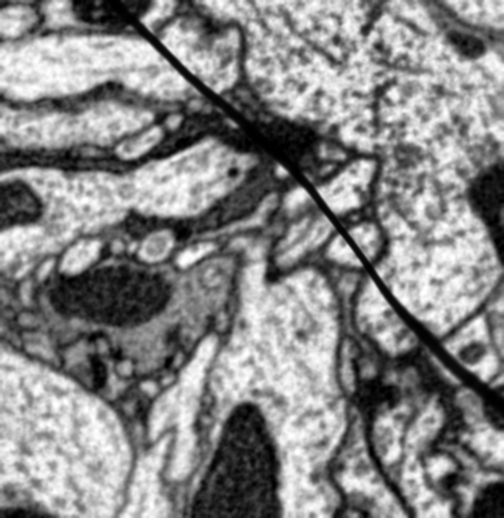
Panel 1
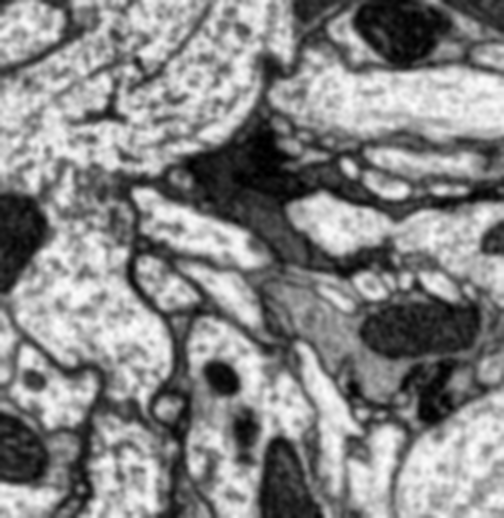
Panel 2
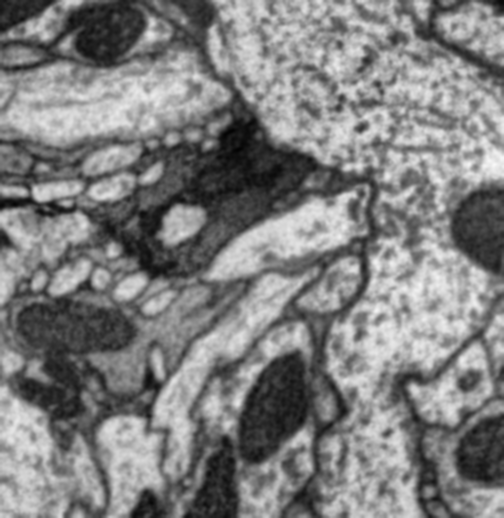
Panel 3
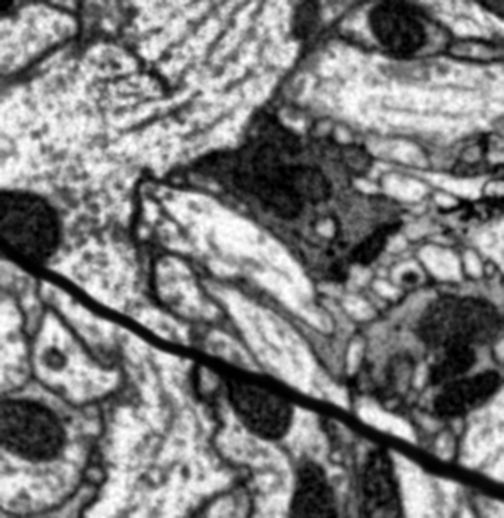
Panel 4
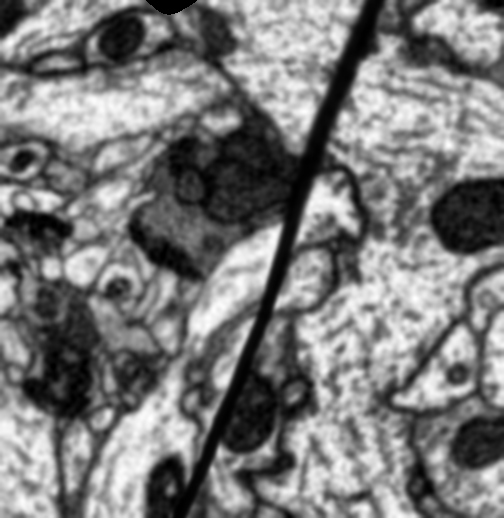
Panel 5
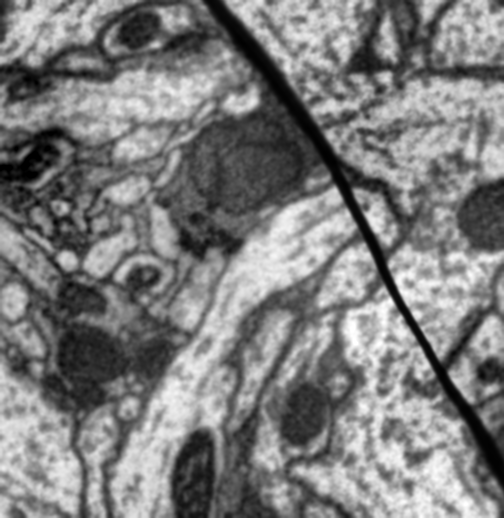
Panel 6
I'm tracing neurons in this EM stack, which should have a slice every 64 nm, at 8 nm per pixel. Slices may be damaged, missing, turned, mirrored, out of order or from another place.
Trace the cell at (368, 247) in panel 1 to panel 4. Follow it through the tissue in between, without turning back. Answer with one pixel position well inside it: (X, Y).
(175, 284)

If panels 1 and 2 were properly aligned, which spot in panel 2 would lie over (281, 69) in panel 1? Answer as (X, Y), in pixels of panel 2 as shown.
(218, 95)

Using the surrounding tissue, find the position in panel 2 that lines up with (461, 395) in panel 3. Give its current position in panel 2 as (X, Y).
(42, 395)

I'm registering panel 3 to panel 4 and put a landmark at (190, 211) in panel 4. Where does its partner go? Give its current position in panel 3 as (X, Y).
(321, 211)

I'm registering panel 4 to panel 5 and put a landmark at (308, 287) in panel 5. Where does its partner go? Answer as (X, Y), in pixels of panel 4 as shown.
(185, 297)

